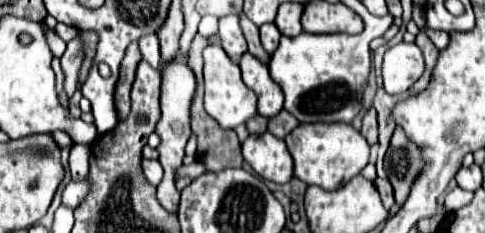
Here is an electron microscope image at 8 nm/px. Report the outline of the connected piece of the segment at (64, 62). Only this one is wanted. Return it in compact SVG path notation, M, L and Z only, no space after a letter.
M81 30L76 38L67 43L66 51L60 58L62 71L65 72L65 92L75 94L79 88L79 70L83 62L83 40L81 40Z

